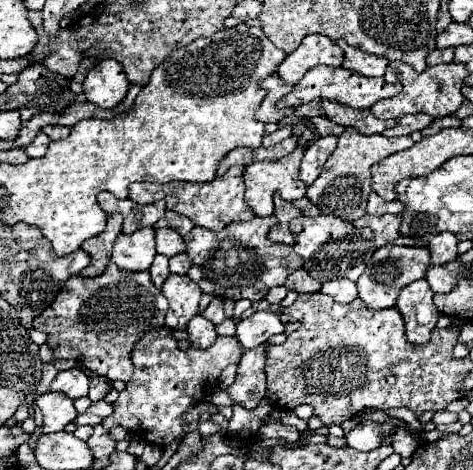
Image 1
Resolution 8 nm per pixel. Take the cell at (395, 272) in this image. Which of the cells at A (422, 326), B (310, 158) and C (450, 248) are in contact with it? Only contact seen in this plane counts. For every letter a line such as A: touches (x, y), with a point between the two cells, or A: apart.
A: touches (404, 287)
B: apart
C: touches (429, 254)

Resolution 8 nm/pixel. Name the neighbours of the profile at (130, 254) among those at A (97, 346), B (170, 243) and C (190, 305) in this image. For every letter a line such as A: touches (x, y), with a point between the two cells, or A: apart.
A: touches (126, 269)
B: touches (155, 240)
C: apart

